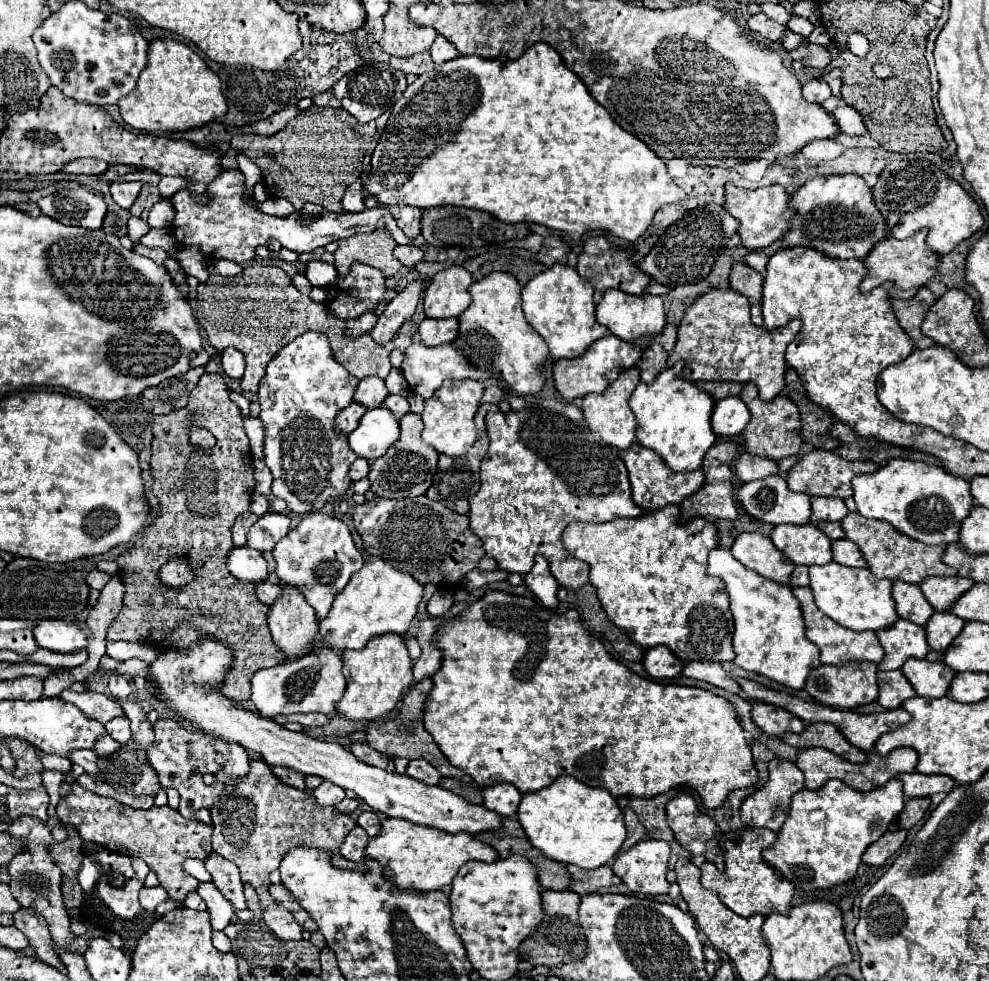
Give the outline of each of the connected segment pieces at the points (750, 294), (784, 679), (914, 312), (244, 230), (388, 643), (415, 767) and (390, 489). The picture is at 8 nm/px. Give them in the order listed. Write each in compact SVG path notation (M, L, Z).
M735 263L729 275L729 283L731 289L745 295L749 299L751 305L751 321L753 325L761 327L763 325L763 317L761 317L761 293L763 293L763 277L751 269L745 263Z
M715 547L709 555L709 577L719 577L725 583L725 591L731 601L731 615L735 623L733 651L735 663L759 675L765 675L785 687L803 689L807 675L817 669L819 647L805 637L805 623L801 617L801 605L791 593L789 585L779 585L771 579L741 565L729 549Z
M919 287L919 291L911 299L891 299L891 305L895 309L899 325L905 329L905 333L913 339L915 347L925 349L935 345L933 339L925 337L921 333L921 323L929 307L935 303L935 295L927 287Z
M221 169L221 173L207 187L207 203L197 203L189 189L181 189L171 197L175 207L173 233L183 247L197 247L207 259L229 259L235 263L247 263L255 257L255 249L277 239L285 249L305 253L317 247L325 247L331 241L347 239L355 233L371 233L379 227L387 227L399 245L409 245L411 239L397 227L389 209L377 207L361 213L333 213L321 205L307 203L301 211L287 217L267 215L259 209L255 197L245 195L245 177L239 169Z
M401 635L373 637L367 643L367 649L343 653L343 675L347 679L347 689L341 701L335 703L335 713L353 723L371 723L381 717L387 717L413 683L411 667L413 663L409 659L405 639Z
M413 759L413 761L409 761L405 773L407 773L409 777L417 779L417 781L427 783L427 785L437 785L439 779L441 779L441 773L439 773L435 767L431 767L427 761L423 761L423 759Z
M407 413L403 419L399 419L399 425L401 425L399 441L395 441L395 445L391 445L391 449L387 449L387 453L383 457L379 457L371 463L371 471L367 477L371 481L371 491L377 497L415 499L429 489L433 475L437 471L437 455L439 453L421 441L421 431L423 431L421 415Z

